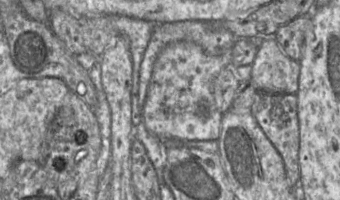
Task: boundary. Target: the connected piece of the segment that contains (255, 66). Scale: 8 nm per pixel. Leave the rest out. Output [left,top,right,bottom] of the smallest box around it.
[251,36,300,94]

